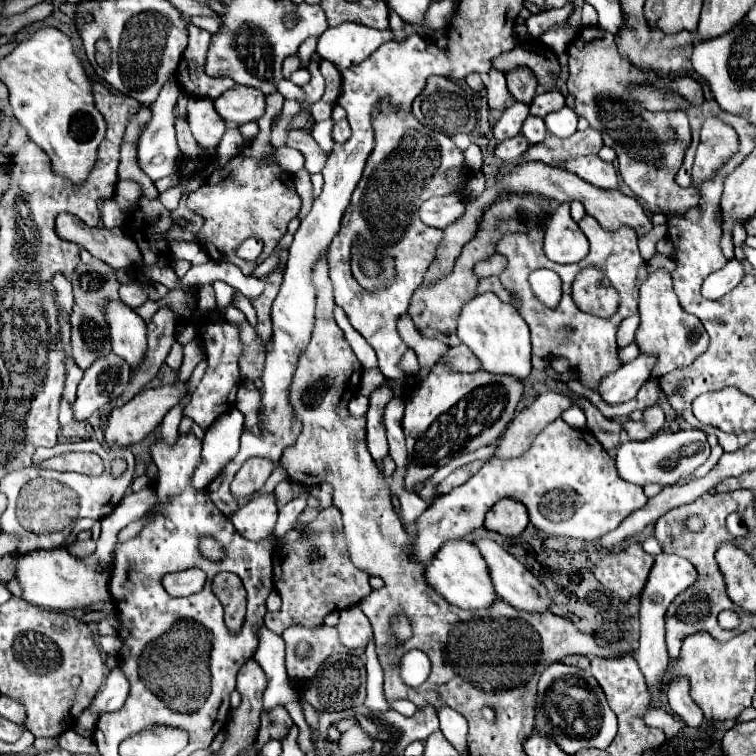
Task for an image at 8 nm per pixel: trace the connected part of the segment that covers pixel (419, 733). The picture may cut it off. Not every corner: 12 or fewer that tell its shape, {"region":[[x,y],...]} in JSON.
{"region":[[433,705],[413,717],[397,711],[379,713],[385,725],[401,733],[401,751],[439,729]]}

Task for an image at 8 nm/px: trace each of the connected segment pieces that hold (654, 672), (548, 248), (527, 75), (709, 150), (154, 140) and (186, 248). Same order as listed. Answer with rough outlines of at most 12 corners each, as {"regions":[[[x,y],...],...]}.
{"regions":[[[655,557],[641,593],[635,659],[653,697],[669,665],[663,617],[699,573],[679,557]],[[563,203],[545,227],[545,255],[579,263],[589,243]],[[529,67],[507,71],[507,87],[517,101],[531,103],[537,91]],[[707,117],[695,181],[707,180],[739,149],[737,133]],[[165,83],[137,141],[145,175],[177,173],[179,87]],[[173,241],[173,259],[209,261],[195,241]]]}

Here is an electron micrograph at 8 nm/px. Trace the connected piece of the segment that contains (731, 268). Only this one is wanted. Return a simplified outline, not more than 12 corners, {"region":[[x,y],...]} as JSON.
{"region":[[731,259],[703,281],[705,299],[721,299],[743,279],[743,265]]}

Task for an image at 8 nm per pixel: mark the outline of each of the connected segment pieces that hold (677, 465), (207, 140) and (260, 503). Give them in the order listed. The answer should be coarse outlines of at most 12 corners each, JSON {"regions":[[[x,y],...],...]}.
{"regions":[[[699,429],[623,443],[617,471],[669,485],[709,459]],[[191,97],[187,121],[207,149],[219,145],[225,121],[213,99]],[[275,493],[253,497],[229,519],[251,541],[273,535]]]}

